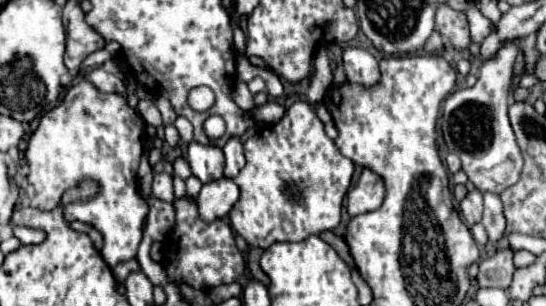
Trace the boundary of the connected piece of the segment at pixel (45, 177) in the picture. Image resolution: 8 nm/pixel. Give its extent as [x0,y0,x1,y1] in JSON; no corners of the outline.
[25,80,149,268]

